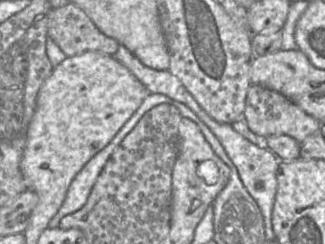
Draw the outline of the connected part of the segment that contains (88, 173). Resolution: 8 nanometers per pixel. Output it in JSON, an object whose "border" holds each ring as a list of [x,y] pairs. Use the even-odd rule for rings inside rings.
{"border":[[[134,113],[107,146],[93,156],[74,177],[62,206],[49,222],[49,228],[59,228],[60,221],[63,217],[78,211],[86,204],[91,190],[110,156],[129,134],[129,130],[138,123],[136,121],[137,117]]]}

